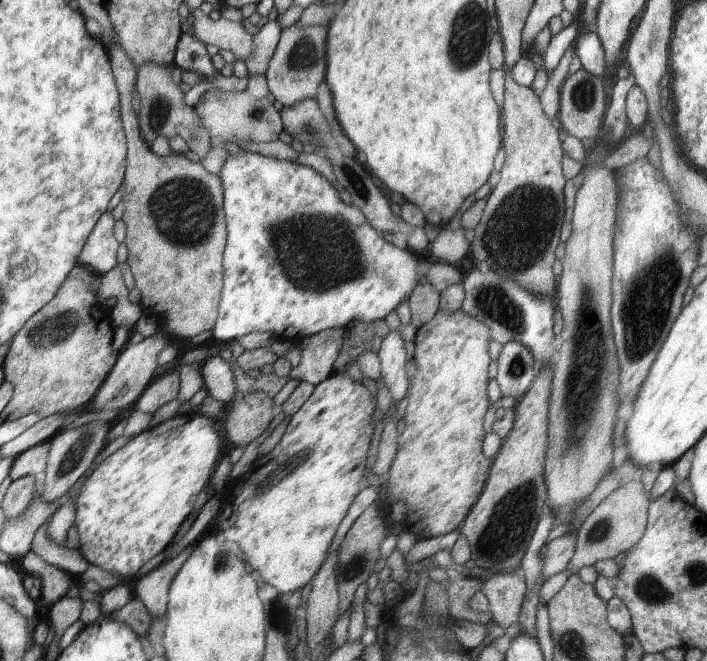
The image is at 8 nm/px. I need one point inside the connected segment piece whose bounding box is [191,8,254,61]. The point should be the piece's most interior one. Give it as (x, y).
(230, 35)

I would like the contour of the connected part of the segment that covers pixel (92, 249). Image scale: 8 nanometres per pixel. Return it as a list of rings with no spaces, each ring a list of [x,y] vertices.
[[[112,210],[105,211],[100,222],[94,227],[89,243],[82,252],[81,264],[94,268],[95,274],[101,276],[117,265],[116,252],[119,242],[114,237],[114,220]]]

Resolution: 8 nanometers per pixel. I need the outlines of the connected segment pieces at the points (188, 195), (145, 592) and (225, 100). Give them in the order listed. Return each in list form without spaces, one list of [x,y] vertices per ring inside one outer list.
[[[114,28],[107,45],[113,60],[114,76],[117,76],[118,92],[121,92],[121,116],[125,134],[129,137],[129,170],[126,171],[123,200],[125,211],[122,220],[126,224],[125,243],[128,249],[127,263],[142,292],[143,312],[152,312],[163,320],[164,332],[171,338],[189,340],[200,332],[211,331],[217,322],[218,300],[224,290],[225,247],[228,246],[228,218],[225,216],[225,186],[218,173],[212,173],[200,162],[194,162],[182,153],[173,152],[161,157],[154,153],[142,137],[141,122],[136,111],[137,75],[140,68],[133,58],[118,44]]]
[[[195,545],[187,546],[178,556],[172,559],[166,558],[157,568],[139,577],[136,582],[134,595],[142,599],[153,618],[165,618],[171,582],[194,549]]]
[[[220,88],[207,90],[200,96],[197,104],[204,128],[211,133],[211,146],[223,148],[224,142],[267,143],[278,139],[278,134],[284,131],[281,113],[267,96],[254,98],[248,90],[238,92],[224,91]]]

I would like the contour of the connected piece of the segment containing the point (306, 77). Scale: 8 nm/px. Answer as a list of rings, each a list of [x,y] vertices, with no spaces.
[[[298,24],[282,28],[270,66],[266,71],[268,92],[283,106],[294,106],[306,98],[315,98],[317,88],[326,76],[327,25],[308,25],[298,28]]]

